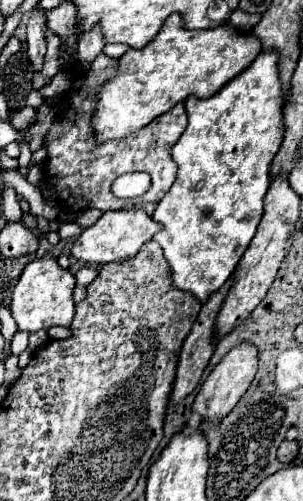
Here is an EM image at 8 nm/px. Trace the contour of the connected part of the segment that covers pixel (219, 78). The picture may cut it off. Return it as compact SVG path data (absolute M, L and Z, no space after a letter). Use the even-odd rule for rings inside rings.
M169 16L155 40L143 50L127 50L119 60L117 76L103 84L91 120L95 140L101 144L129 136L175 104L185 102L187 96L213 96L233 76L243 72L259 50L261 42L257 36L239 34L233 26L223 24L211 30L187 30L181 24L181 16Z

